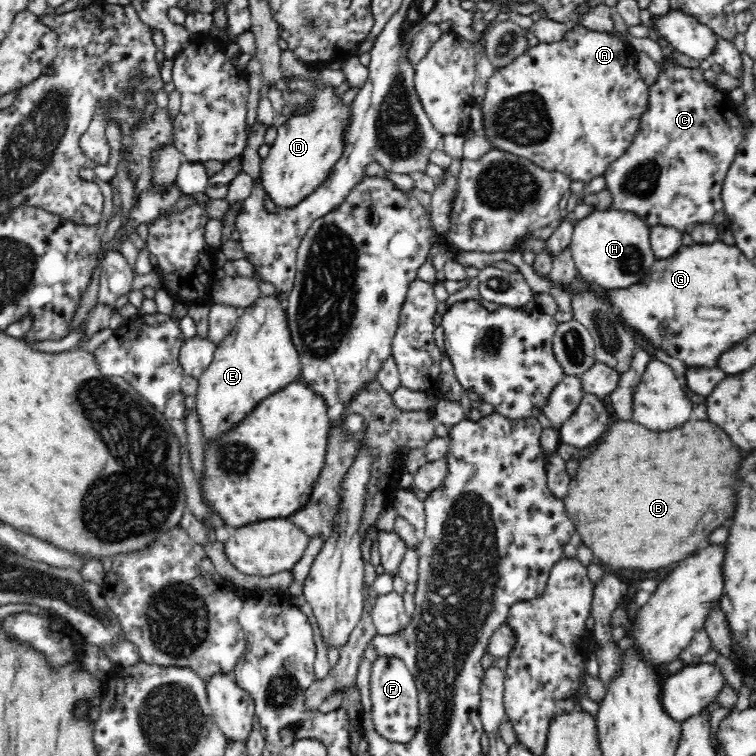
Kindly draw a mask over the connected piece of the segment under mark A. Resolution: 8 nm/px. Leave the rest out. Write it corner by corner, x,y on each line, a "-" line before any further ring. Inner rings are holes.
576,24
564,35
562,40
551,43
539,42
526,50
522,56
518,56
518,59
514,60
512,64
508,64
506,68
494,70
492,78
488,80
486,96
480,102
484,124
482,132
490,139
491,147
506,149
516,156
526,157
546,170
561,172
572,181
580,180
586,183
593,178
602,176
608,170
610,164
614,160
618,160
622,154
625,154
630,144
634,142
634,138
636,138
637,132
642,126
642,114
646,113
650,107
650,85
642,80
636,64
638,64
638,51
634,49
634,46
630,46
626,40
622,40
616,32
600,32

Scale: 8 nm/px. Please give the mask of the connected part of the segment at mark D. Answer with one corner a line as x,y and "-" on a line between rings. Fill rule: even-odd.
288,78
286,82
290,90
310,96
310,108
304,114
290,116
277,128
276,140
271,144
268,156
261,160
261,182
277,209
298,206
328,178
341,155
343,128
350,112
350,107
335,94
335,88
316,90
311,82
297,78

